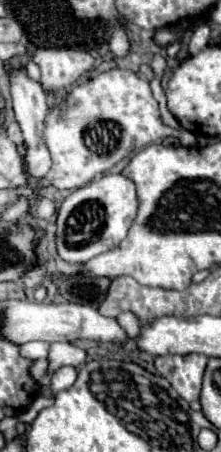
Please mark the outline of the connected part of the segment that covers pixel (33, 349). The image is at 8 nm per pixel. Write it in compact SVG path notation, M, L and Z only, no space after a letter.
M30 341L20 347L20 353L30 359L44 359L44 357L48 357L48 349L50 349L50 345L46 341Z

